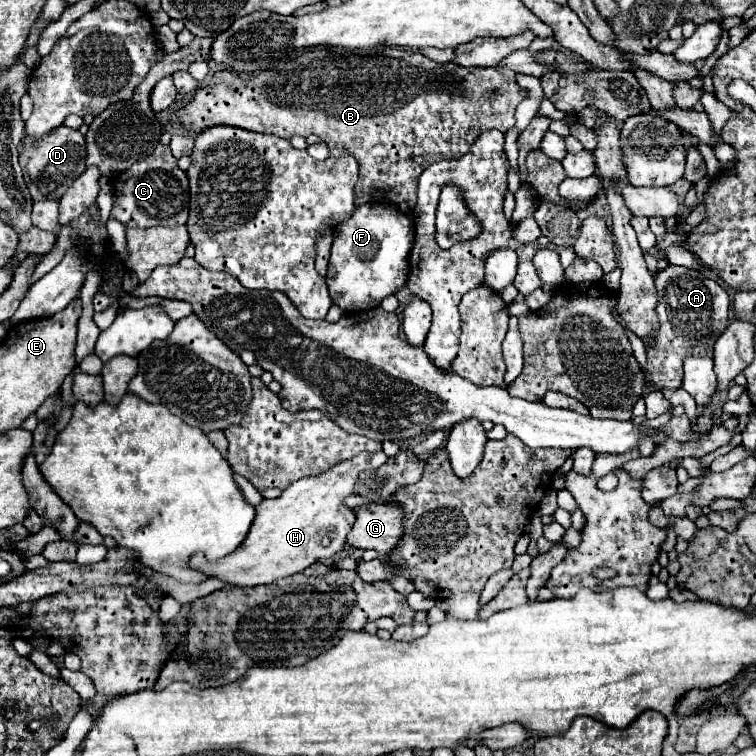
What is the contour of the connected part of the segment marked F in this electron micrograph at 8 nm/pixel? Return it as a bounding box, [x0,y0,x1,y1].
[325,203,413,311]

